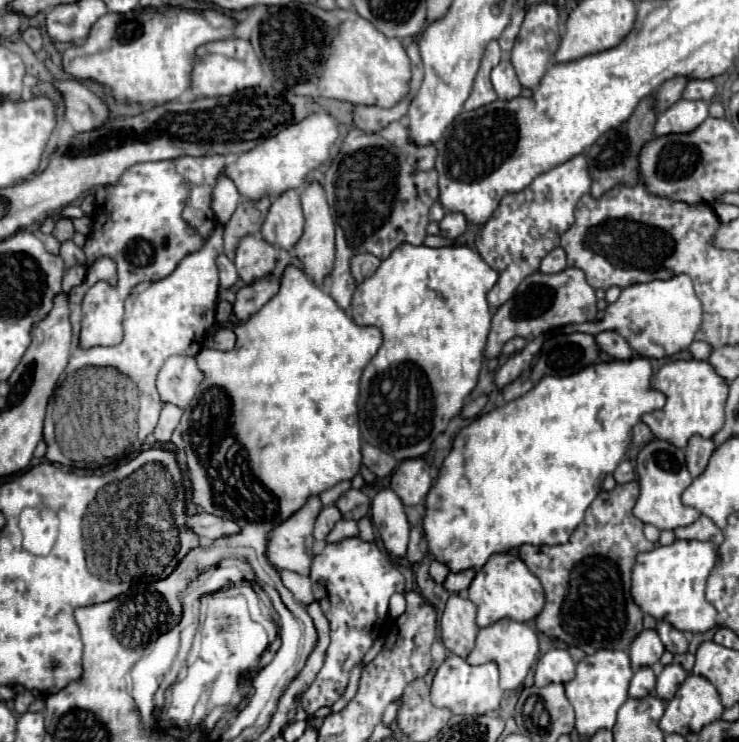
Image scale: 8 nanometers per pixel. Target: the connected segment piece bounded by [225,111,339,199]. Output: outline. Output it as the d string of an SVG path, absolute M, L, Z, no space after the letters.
M317 111L305 117L301 123L289 125L273 139L265 139L253 151L245 151L237 157L237 161L225 167L225 175L237 183L237 189L245 199L261 199L265 195L279 197L289 189L303 189L307 173L317 169L321 163L327 161L329 149L337 141L337 123L325 111Z

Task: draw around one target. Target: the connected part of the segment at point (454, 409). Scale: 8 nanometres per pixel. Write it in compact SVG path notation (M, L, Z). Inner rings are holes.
M403 243L357 287L353 295L353 321L357 325L375 325L383 333L383 345L361 377L359 417L361 437L367 443L391 453L397 461L421 457L429 451L433 439L445 431L447 423L459 415L465 397L477 385L487 333L491 329L487 291L495 285L497 277L497 271L467 245L433 249ZM389 379L393 385L391 391L385 389ZM395 411L405 411L403 419L393 419Z

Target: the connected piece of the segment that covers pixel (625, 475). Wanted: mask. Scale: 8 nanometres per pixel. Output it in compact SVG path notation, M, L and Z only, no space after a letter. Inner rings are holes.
M625 459L625 461L621 461L621 463L617 465L617 469L613 471L613 477L615 477L617 483L629 483L629 481L635 479L635 469L633 469L633 465Z

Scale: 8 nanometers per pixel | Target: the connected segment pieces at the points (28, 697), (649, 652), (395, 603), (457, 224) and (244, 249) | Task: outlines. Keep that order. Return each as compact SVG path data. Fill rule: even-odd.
M23 691L23 693L19 693L19 695L15 697L15 711L17 711L17 713L25 713L25 711L29 709L31 701L33 701L31 691Z
M643 629L641 635L637 635L637 639L631 643L631 649L629 649L633 669L655 665L661 659L663 651L665 651L665 647L663 647L657 631Z
M395 593L389 601L389 615L391 619L397 619L401 613L405 611L405 595L403 593Z
M447 213L447 215L441 219L439 227L441 227L441 235L453 241L453 239L457 239L459 235L465 233L465 229L467 229L467 219L465 219L465 215L461 215L461 213Z
M247 235L245 239L241 239L237 247L235 267L245 283L253 283L273 273L275 261L277 261L277 247L269 245L259 235Z

